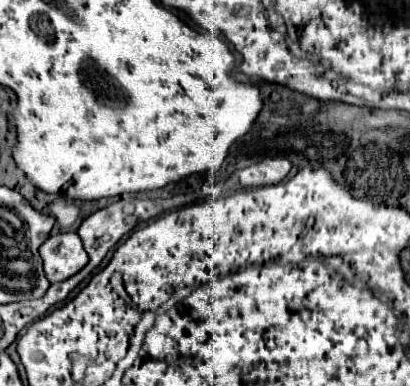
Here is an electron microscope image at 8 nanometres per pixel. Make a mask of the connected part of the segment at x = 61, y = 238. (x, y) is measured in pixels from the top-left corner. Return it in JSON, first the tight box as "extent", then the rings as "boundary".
{"extent":[41,232,87,284],"boundary":[[[65,232],[51,236],[41,246],[43,268],[51,284],[63,282],[77,274],[87,264],[87,252],[81,244],[81,238],[75,232]]]}

